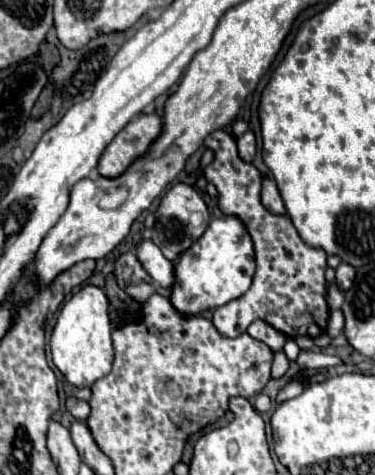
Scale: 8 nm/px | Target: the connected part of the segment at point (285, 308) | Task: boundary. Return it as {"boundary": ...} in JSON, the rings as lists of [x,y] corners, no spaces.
{"boundary":[[[216,130],[206,138],[206,148],[214,150],[212,164],[204,170],[206,180],[218,188],[218,208],[224,216],[238,218],[254,244],[256,252],[256,274],[252,286],[240,298],[220,306],[212,314],[212,322],[222,336],[236,338],[246,332],[250,322],[264,320],[288,338],[310,336],[316,338],[326,332],[330,308],[326,302],[326,292],[332,286],[324,272],[326,252],[322,248],[312,248],[302,242],[290,218],[284,214],[272,214],[260,202],[256,192],[256,182],[260,182],[260,172],[240,160],[236,152],[236,140],[226,130]]]}

